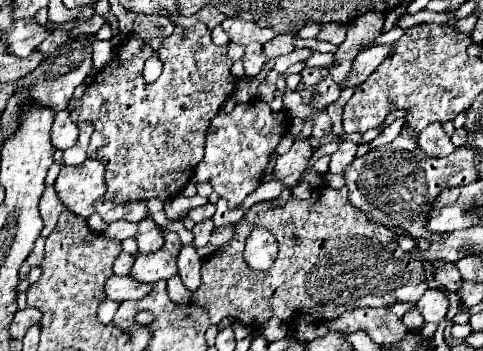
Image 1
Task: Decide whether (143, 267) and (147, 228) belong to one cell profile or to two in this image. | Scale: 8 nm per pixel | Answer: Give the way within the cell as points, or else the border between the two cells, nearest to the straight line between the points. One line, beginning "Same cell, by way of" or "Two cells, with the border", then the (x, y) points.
Two cells, with the border (138, 252), (154, 253), (155, 251), (161, 249), (165, 242), (165, 238), (163, 237), (163, 235), (166, 230)

